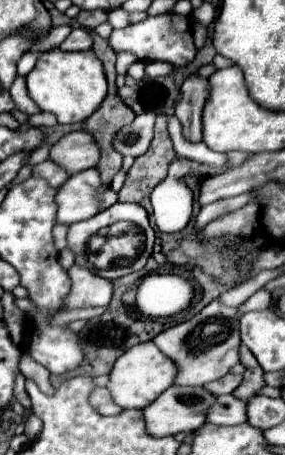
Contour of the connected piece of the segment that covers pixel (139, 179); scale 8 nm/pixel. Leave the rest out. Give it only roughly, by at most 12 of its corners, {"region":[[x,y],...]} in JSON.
{"region":[[166,115],[156,117],[150,149],[124,181],[118,201],[142,205],[168,175],[174,149]]}

